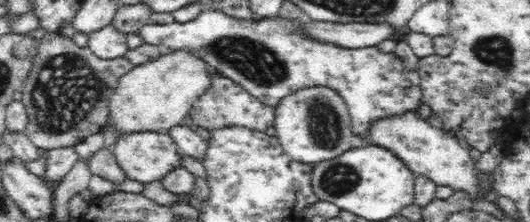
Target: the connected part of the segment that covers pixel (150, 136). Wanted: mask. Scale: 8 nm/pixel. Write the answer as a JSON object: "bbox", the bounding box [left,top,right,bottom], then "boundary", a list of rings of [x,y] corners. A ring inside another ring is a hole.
{"bbox":[111,131,183,184],"boundary":[[[144,131],[121,136],[113,144],[111,152],[127,178],[145,184],[161,181],[168,173],[182,165],[183,155],[166,132]]]}

